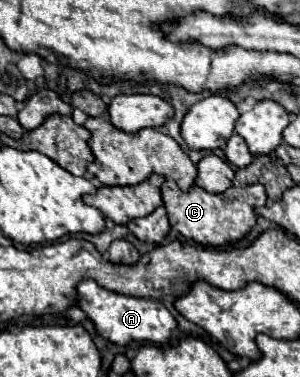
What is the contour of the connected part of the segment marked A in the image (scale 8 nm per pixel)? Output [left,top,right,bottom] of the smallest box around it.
[77,280,177,346]

